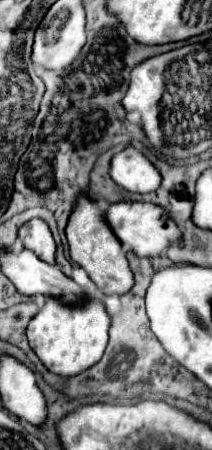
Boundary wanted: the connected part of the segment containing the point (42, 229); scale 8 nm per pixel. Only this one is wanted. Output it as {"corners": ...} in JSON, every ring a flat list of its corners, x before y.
{"corners":[[30,219,18,229,18,237,22,239,22,245,36,253,42,261,54,265,56,263,56,243,48,229,48,225,42,219]]}

